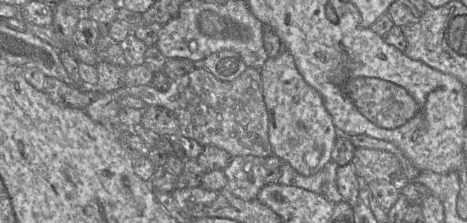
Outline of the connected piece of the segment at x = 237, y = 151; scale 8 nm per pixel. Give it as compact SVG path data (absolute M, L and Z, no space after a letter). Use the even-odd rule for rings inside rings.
M205 67L194 68L171 81L166 91L159 91L151 84L127 86L111 92L100 92L86 108L86 113L95 122L113 125L119 114L119 100L135 96L147 106L161 106L172 111L180 125L180 135L193 139L203 147L214 145L227 151L232 157L257 156L267 158L273 154L269 141L269 117L263 97L262 78L259 69L248 68L230 82L217 79Z

